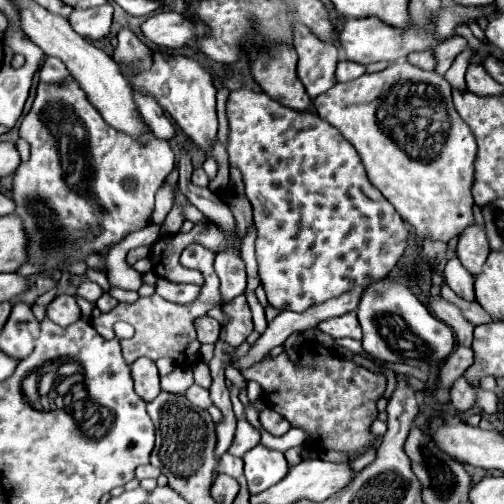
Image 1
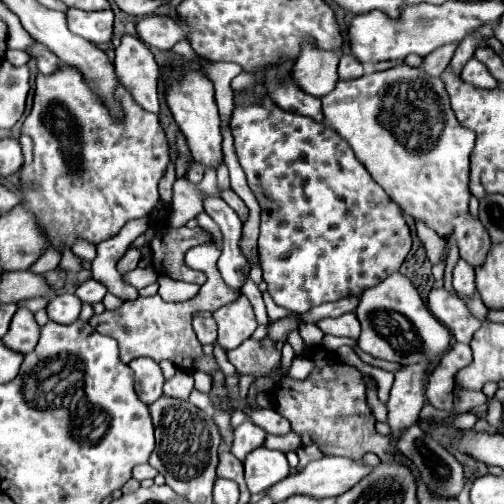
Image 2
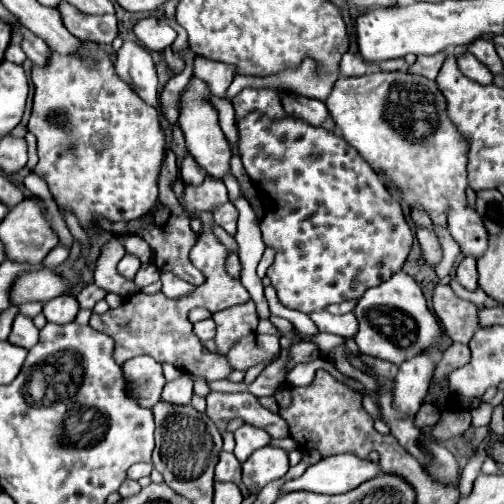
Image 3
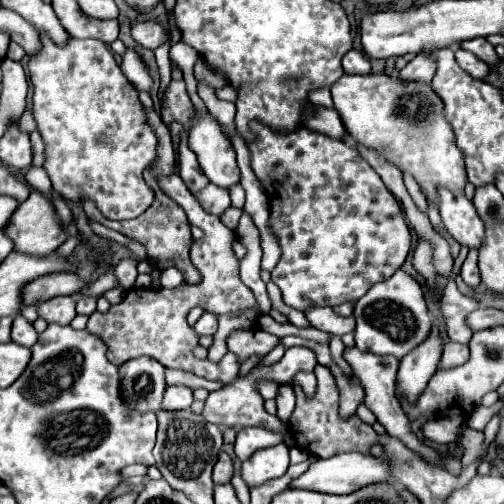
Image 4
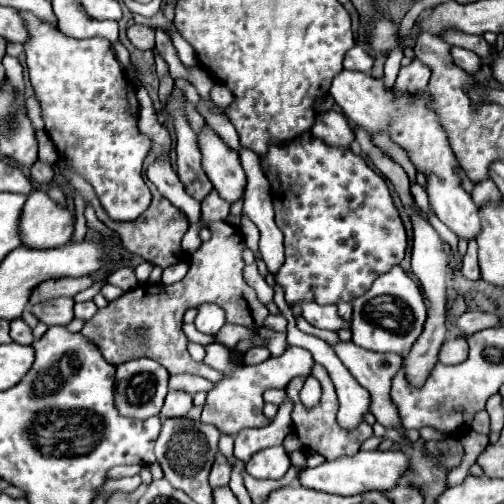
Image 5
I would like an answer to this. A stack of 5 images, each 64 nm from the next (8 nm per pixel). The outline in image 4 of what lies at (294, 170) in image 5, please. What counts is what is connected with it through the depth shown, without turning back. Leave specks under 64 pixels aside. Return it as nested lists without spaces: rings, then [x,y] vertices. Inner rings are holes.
[[[252,120],[248,126],[256,136],[246,142],[246,148],[250,150],[250,166],[268,194],[272,210],[268,228],[282,248],[282,258],[270,274],[272,282],[282,290],[282,298],[288,306],[306,312],[316,306],[356,302],[370,286],[390,278],[404,264],[412,236],[404,222],[400,204],[354,146],[344,140],[332,140],[320,132],[312,132],[306,126],[292,132],[276,132],[258,120]]]

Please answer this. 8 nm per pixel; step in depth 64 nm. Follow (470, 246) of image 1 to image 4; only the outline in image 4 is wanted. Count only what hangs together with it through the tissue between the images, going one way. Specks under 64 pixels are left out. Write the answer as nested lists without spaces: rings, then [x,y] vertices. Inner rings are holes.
[[[438,188],[440,196],[440,216],[448,228],[448,232],[454,236],[456,242],[460,242],[466,248],[482,248],[484,244],[484,222],[476,214],[474,204],[464,194],[452,194],[446,188]]]

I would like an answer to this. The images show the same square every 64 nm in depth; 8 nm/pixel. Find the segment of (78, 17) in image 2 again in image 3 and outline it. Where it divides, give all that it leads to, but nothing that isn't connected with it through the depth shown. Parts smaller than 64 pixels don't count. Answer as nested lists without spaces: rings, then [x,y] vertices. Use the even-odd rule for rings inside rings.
[[[60,2],[58,12],[62,14],[64,26],[80,40],[96,44],[112,44],[112,40],[116,38],[118,26],[114,14],[102,14],[102,16],[84,14],[78,8],[68,6],[68,2]]]

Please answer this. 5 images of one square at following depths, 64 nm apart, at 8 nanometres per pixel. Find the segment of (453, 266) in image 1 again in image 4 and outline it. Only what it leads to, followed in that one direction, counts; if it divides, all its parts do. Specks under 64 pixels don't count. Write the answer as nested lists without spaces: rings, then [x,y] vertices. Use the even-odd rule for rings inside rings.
[[[470,250],[470,252],[468,252],[468,258],[464,260],[462,270],[460,270],[462,280],[464,280],[470,288],[476,288],[476,286],[480,284],[480,274],[478,274],[478,266],[476,266],[476,256],[478,256],[478,250]]]

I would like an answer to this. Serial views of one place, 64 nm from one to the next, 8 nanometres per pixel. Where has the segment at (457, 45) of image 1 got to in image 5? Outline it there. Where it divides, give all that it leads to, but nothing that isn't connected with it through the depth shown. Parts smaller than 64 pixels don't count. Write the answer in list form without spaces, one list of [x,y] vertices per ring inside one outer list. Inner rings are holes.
[[[418,58],[412,60],[410,66],[406,68],[400,68],[400,74],[398,74],[398,80],[394,84],[394,88],[402,94],[402,92],[418,92],[418,90],[424,90],[428,86],[428,80],[432,76],[432,70],[422,64]]]

